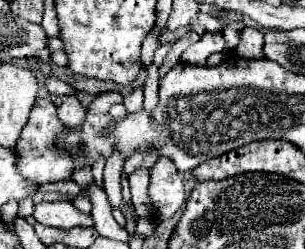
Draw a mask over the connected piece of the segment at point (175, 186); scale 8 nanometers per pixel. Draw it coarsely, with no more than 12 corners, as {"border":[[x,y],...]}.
{"border":[[170,160],[150,170],[150,196],[160,220],[174,216],[184,182]]}

